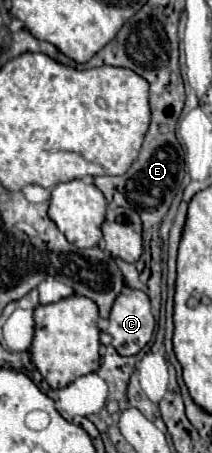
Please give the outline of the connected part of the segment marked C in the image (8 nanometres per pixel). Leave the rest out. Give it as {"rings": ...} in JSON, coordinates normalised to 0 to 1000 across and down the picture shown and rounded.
{"rings":[[[627,636],[571,645],[514,698],[505,737],[533,746],[524,764],[571,786],[637,786],[712,751],[722,724],[731,702],[712,693],[703,653]]]}

